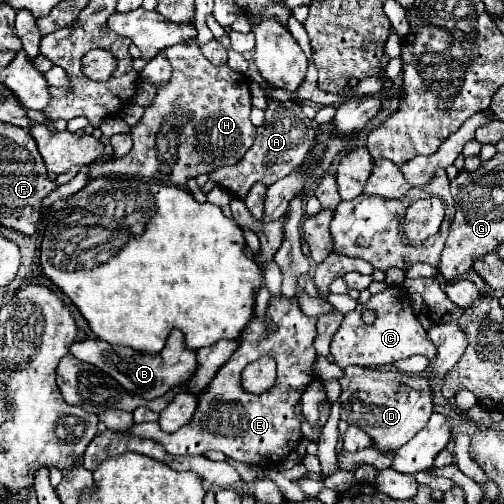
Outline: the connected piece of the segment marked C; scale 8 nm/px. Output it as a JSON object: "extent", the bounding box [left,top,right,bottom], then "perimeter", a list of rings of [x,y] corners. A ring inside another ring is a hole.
{"extent":[330,287,436,369],"perimeter":[[[386,287],[382,293],[372,295],[366,305],[358,305],[354,311],[344,315],[344,321],[332,339],[330,353],[336,359],[336,365],[342,369],[350,365],[382,367],[412,355],[424,355],[428,359],[434,359],[436,347],[428,339],[418,315],[412,311],[406,293],[400,287]],[[364,311],[372,311],[376,315],[374,323],[364,323]]]}

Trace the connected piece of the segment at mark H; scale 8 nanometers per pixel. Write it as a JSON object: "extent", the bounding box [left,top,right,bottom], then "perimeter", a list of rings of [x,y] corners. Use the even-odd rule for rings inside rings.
{"extent":[104,45,256,187],"perimeter":[[[174,45],[164,53],[172,63],[170,81],[158,85],[152,105],[130,129],[134,139],[130,153],[104,165],[108,167],[106,175],[118,173],[184,187],[190,177],[238,163],[252,147],[256,127],[250,123],[252,103],[246,75],[232,71],[228,65],[212,65],[198,47]],[[184,69],[192,77],[184,77]]]}

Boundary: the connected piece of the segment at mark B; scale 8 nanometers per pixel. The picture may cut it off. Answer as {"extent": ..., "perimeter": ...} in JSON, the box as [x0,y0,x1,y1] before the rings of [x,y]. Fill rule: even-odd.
{"extent":[70,331,196,399],"perimeter":[[[180,331],[172,333],[172,337],[168,339],[166,347],[160,353],[138,353],[128,347],[110,345],[100,339],[78,341],[70,347],[70,353],[82,361],[86,361],[86,351],[94,351],[94,353],[88,353],[88,355],[92,355],[92,359],[88,359],[90,363],[94,363],[98,369],[102,369],[104,373],[114,377],[118,383],[122,383],[122,387],[128,393],[140,395],[144,399],[156,399],[156,397],[164,395],[168,389],[176,387],[178,383],[188,381],[196,369],[196,353],[192,349],[184,347],[184,337]]]}

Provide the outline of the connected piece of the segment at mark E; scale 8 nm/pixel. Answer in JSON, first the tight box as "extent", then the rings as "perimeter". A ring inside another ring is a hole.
{"extent":[126,297,316,467],"perimeter":[[[272,297],[268,305],[268,317],[276,323],[276,331],[266,333],[262,319],[252,319],[242,339],[238,339],[238,349],[218,369],[210,385],[202,393],[198,393],[198,409],[190,423],[186,423],[176,433],[160,431],[158,423],[134,423],[126,433],[152,439],[164,445],[170,455],[204,455],[206,451],[216,449],[222,451],[226,457],[242,463],[258,467],[278,465],[280,459],[292,453],[302,439],[300,419],[294,415],[294,405],[300,401],[302,391],[314,381],[310,369],[316,361],[316,353],[312,347],[312,341],[316,337],[316,319],[302,315],[296,297]],[[264,355],[276,361],[278,377],[274,387],[260,395],[254,395],[242,389],[238,373],[242,375],[242,369],[248,363]]]}

